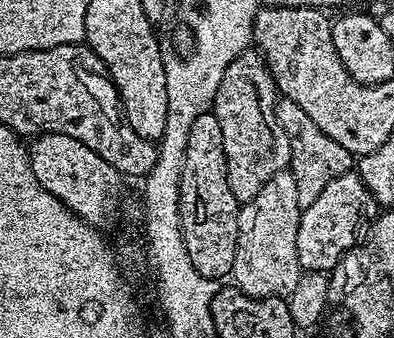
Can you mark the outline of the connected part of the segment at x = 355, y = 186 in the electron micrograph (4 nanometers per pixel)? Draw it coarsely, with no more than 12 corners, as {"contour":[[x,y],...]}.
{"contour":[[358,171],[299,213],[303,272],[330,273],[376,202]]}

